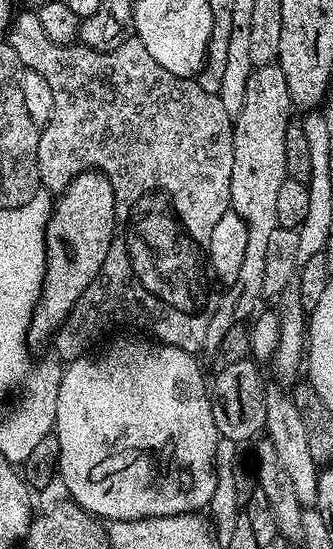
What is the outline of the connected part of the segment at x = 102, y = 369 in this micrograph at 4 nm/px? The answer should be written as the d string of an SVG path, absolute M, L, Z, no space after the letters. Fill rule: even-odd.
M146 337L138 338L142 339L122 339L119 343L112 344L103 355L91 354L89 357L71 359L65 364L66 372L61 372L58 381L53 430L53 434L57 435L60 441L60 457L58 458L60 481L66 486L66 495L74 498L71 500L83 511L99 520L127 523L133 519L205 512L205 507L213 501L214 494L218 491L218 471L214 468L214 458L218 455L218 443L220 444L220 436L212 417L208 379L202 376L202 371L198 368L197 361L194 360L197 358L191 352L176 349L167 343L151 341Z

